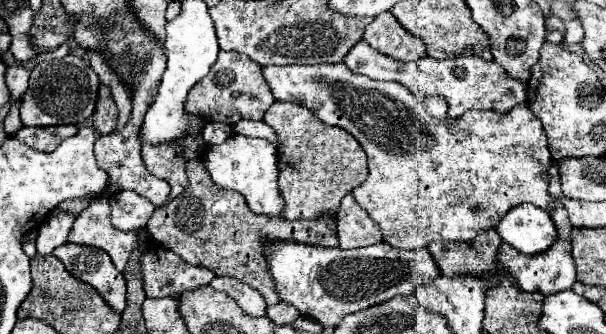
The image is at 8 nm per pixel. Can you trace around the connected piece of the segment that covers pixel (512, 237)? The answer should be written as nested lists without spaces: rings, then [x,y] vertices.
[[[534,204],[513,207],[496,226],[500,238],[524,254],[536,254],[550,248],[556,240],[552,218]]]

